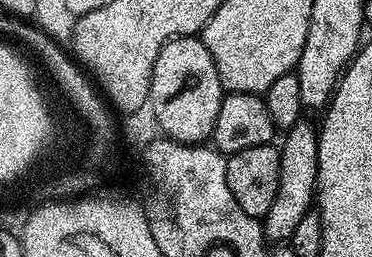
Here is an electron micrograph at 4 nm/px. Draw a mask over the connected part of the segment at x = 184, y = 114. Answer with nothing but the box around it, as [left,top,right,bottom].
[148,35,225,145]

